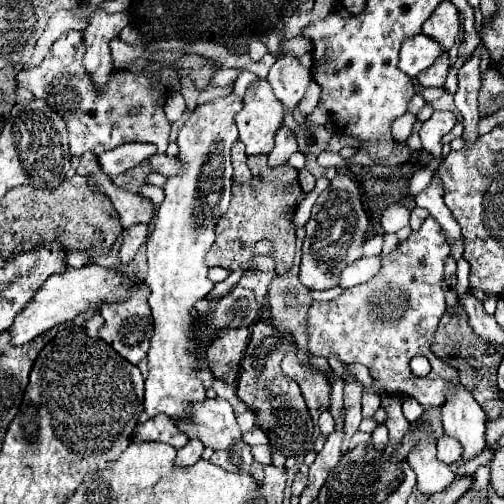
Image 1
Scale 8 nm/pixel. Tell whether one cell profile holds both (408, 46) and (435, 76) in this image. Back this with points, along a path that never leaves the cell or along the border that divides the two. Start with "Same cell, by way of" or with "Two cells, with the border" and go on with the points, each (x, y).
Two cells, with the border (416, 78), (421, 72), (424, 72), (425, 70), (427, 70), (427, 68), (430, 68), (443, 55), (444, 51)

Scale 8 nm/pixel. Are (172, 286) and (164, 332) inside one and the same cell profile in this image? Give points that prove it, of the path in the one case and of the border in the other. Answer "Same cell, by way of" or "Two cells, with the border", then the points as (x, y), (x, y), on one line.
Same cell, by way of (167, 296)

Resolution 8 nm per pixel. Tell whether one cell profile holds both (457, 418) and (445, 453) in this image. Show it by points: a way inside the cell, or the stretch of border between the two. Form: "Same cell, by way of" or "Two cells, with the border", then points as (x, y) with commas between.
Two cells, with the border (444, 433), (447, 433), (449, 436), (452, 436), (453, 438), (456, 438), (457, 440), (459, 440), (460, 445), (463, 445), (462, 462)

